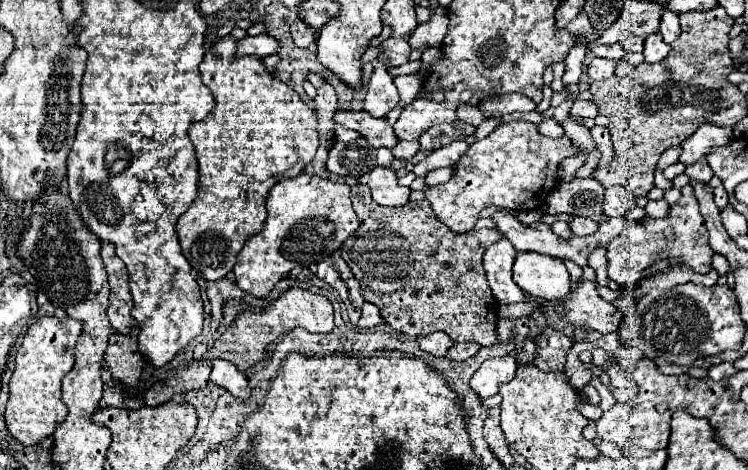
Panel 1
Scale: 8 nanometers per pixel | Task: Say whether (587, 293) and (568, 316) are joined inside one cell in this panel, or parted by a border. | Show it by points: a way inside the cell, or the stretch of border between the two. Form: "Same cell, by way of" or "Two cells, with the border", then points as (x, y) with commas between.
Same cell, by way of (571, 315)

